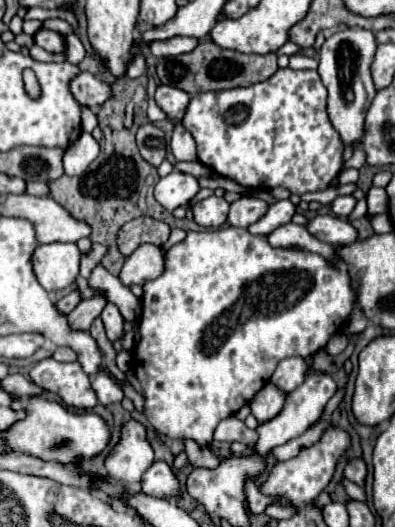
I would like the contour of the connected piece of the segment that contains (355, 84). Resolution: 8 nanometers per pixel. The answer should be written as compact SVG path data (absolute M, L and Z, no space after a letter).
M366 29L338 31L330 35L320 49L318 73L322 77L322 83L328 89L328 115L346 145L362 137L366 109L370 107L376 95L374 83L370 77L370 63L374 59L374 51L376 51L374 33Z

